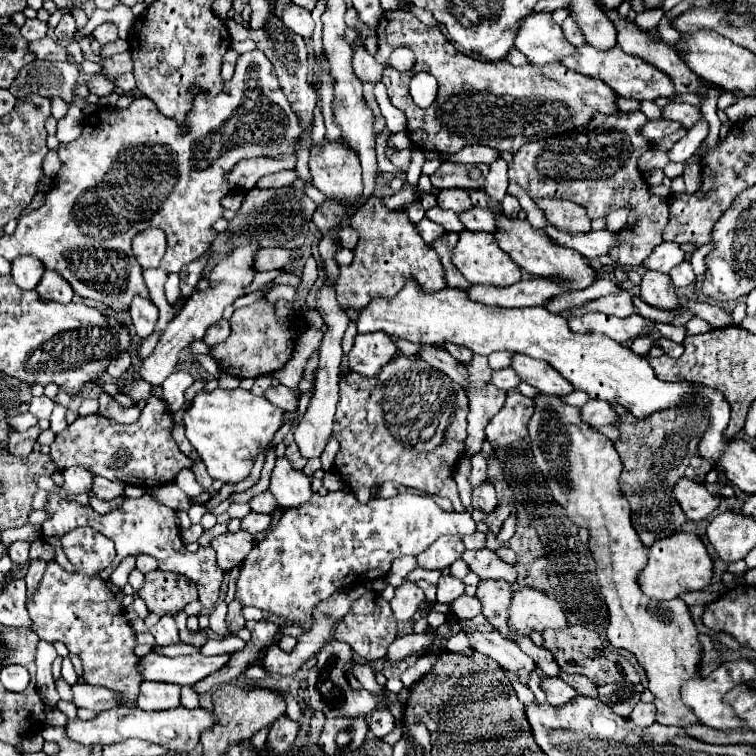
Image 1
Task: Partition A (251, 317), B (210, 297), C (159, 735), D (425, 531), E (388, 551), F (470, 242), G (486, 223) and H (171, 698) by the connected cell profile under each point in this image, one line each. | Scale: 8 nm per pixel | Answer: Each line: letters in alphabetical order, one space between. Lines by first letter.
A
B
C
D E
F
G
H

